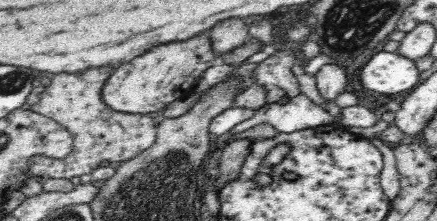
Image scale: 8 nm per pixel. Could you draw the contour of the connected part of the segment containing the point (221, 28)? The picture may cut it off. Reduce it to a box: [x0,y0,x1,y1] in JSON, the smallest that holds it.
[209,17,249,56]

